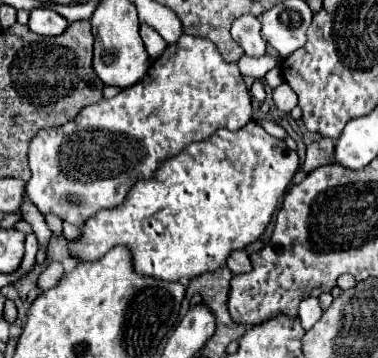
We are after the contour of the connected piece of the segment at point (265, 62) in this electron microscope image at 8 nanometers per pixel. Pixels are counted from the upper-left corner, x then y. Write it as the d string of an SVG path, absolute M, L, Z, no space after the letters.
M264 54L260 58L250 58L250 56L242 56L238 60L238 68L242 72L242 76L254 76L254 78L264 78L264 74L272 68L276 68L280 62L278 56L270 56L270 54Z

